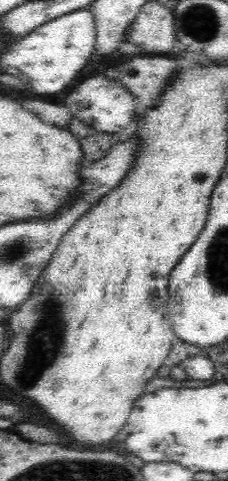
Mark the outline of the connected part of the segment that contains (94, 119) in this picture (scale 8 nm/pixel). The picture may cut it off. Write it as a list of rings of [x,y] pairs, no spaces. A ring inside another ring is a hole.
[[[95,74],[86,78],[65,98],[65,106],[71,110],[75,118],[81,122],[93,127],[95,130],[113,135],[115,132],[123,130],[129,126],[135,116],[135,104],[131,93],[125,88],[125,85],[119,79],[112,79]]]

